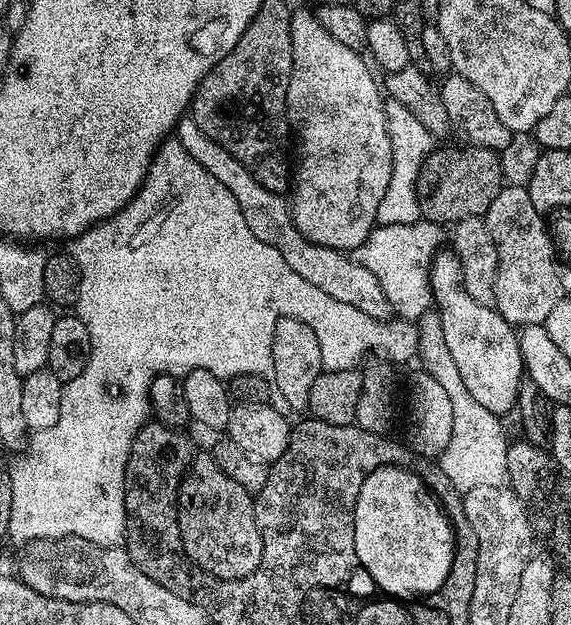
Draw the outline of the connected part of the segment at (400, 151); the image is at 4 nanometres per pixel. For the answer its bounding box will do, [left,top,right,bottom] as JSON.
[377,99,435,225]

